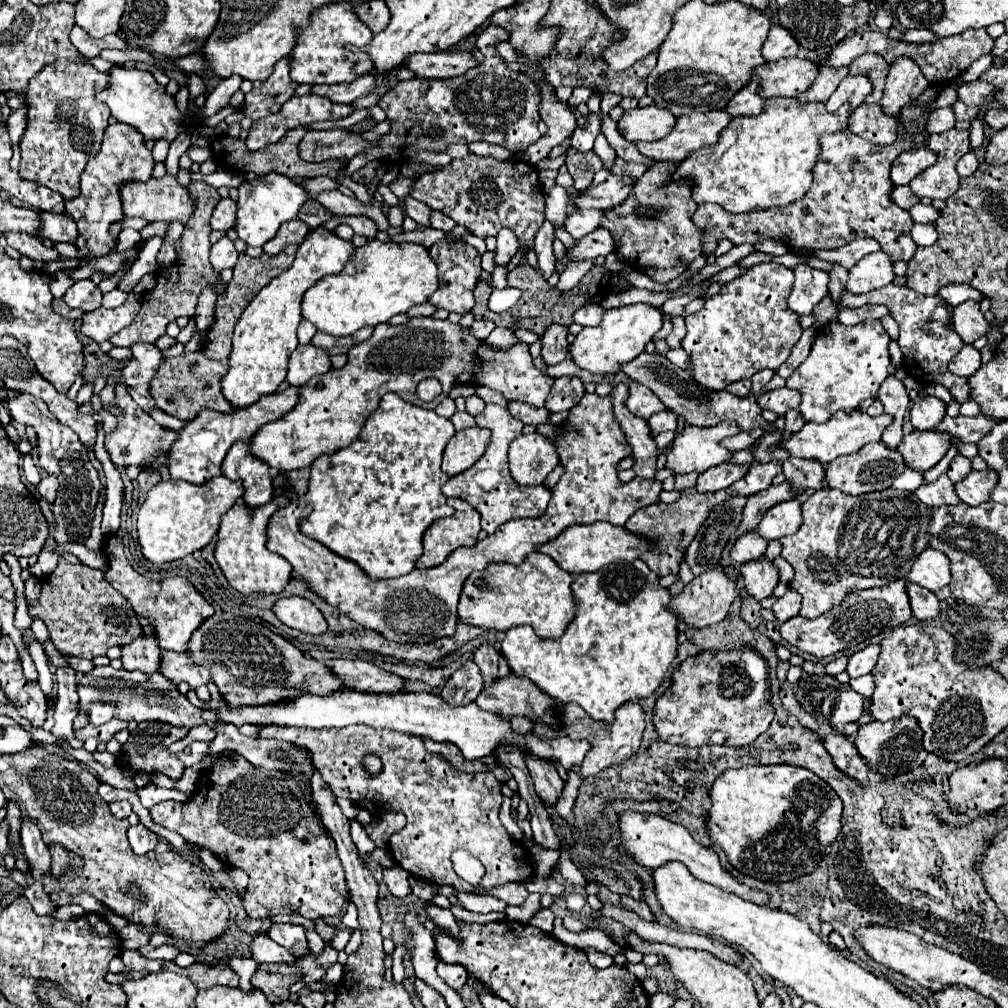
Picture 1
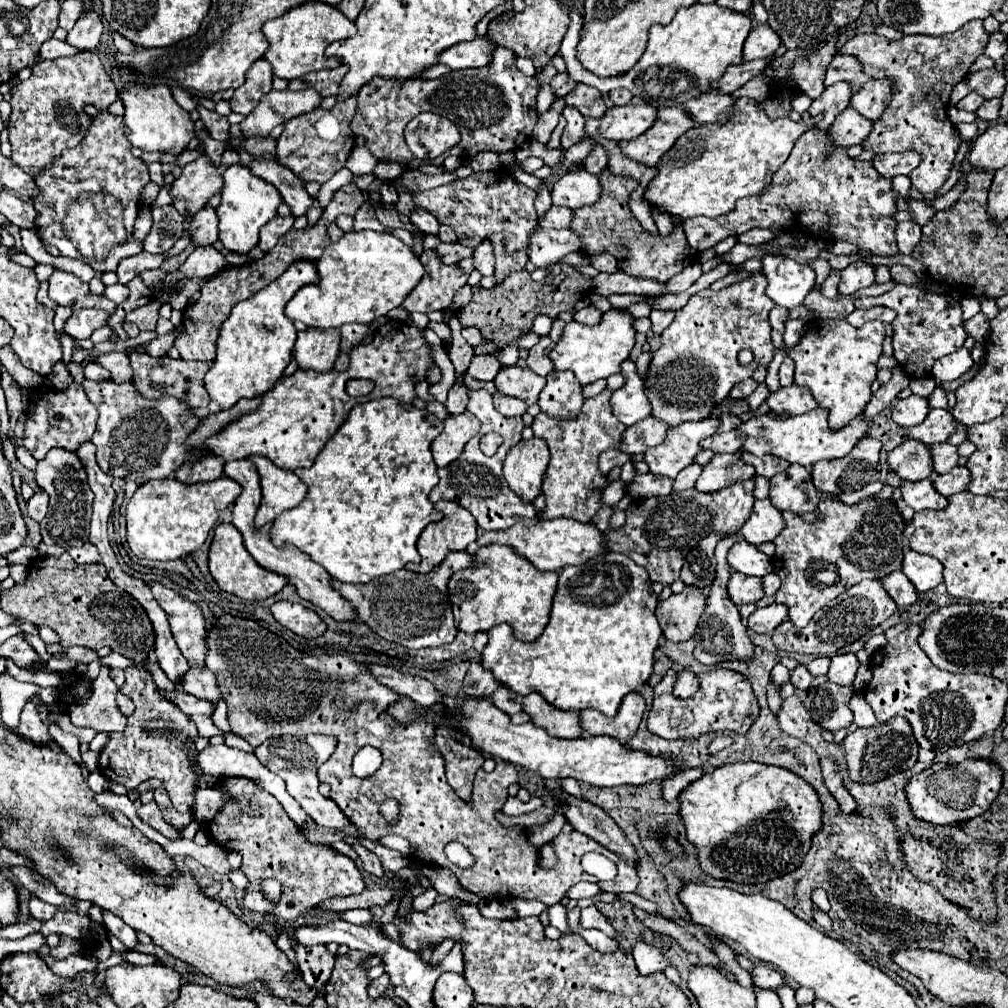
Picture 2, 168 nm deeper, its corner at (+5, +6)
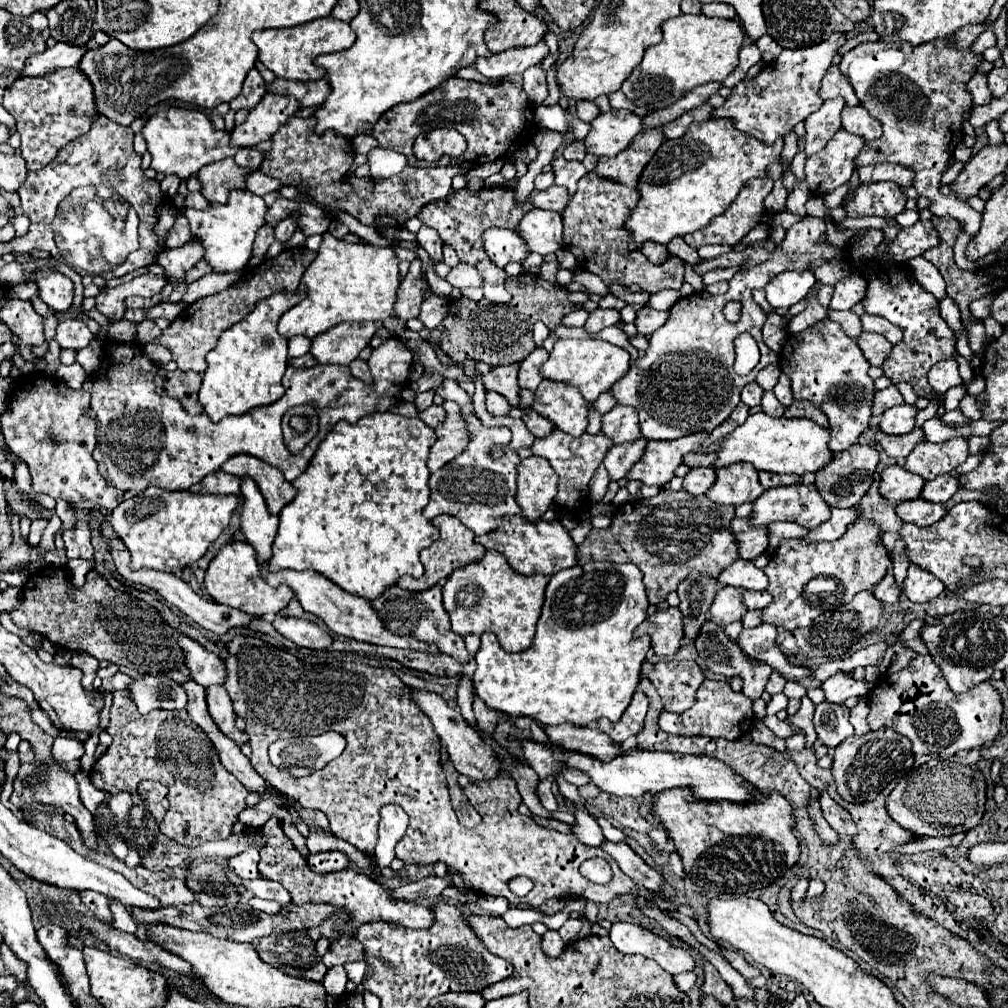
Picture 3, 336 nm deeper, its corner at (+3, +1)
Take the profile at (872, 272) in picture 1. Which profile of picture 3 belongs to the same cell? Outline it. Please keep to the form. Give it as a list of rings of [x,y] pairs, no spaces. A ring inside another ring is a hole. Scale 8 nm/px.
[[[849,275],[835,285],[831,309],[851,309],[867,293],[867,281],[861,275]]]

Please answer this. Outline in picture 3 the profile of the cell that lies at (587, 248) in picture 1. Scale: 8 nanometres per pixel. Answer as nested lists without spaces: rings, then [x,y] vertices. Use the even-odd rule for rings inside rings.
[[[509,229],[485,231],[483,243],[489,259],[493,259],[497,267],[505,267],[507,263],[513,261],[523,263],[531,253],[525,239],[517,231],[509,231]]]

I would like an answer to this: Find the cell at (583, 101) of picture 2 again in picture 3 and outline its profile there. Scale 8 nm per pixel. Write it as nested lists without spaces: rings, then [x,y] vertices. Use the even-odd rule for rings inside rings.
[[[573,115],[573,117],[571,117],[571,129],[573,129],[573,135],[575,135],[577,139],[585,139],[587,133],[589,133],[589,129],[591,129],[591,123],[579,119],[579,115]]]

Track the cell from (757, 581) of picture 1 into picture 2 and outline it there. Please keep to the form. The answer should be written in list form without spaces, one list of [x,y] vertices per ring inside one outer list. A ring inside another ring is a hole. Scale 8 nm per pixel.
[[[735,572],[729,582],[727,582],[727,594],[735,606],[741,604],[755,604],[757,600],[763,598],[763,588],[761,588],[761,578],[755,576],[745,576]]]

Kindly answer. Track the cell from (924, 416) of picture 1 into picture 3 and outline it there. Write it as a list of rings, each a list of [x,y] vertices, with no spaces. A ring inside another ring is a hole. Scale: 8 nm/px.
[[[907,403],[891,407],[883,413],[879,427],[881,427],[881,431],[891,433],[891,435],[905,435],[915,429],[917,411],[919,411],[917,405],[907,405]]]

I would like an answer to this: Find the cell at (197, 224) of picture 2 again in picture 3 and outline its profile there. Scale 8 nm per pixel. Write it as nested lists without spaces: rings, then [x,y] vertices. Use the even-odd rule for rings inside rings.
[[[189,239],[185,245],[177,249],[165,249],[159,255],[157,263],[165,267],[167,277],[173,277],[173,287],[175,287],[177,283],[183,281],[185,271],[189,271],[197,261],[201,261],[203,253],[205,253],[203,245],[199,241],[195,243],[195,239]]]

